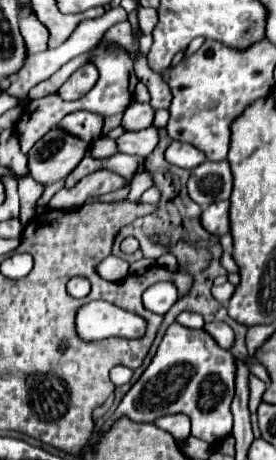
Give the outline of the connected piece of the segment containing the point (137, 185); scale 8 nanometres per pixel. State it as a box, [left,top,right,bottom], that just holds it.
[125,171,153,201]

